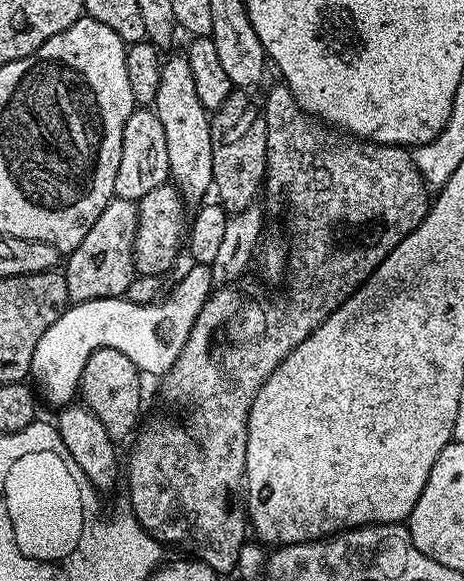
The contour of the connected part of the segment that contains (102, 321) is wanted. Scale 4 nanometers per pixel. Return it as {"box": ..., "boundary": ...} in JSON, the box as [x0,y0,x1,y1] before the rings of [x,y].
{"box":[29,263,213,410],"boundary":[[[192,263],[190,267],[191,269],[176,282],[175,289],[167,297],[164,295],[152,304],[138,305],[122,296],[114,296],[86,300],[80,304],[72,303],[68,306],[57,318],[57,322],[53,322],[53,326],[49,326],[45,334],[41,334],[41,339],[37,342],[37,350],[33,350],[29,376],[32,381],[35,379],[39,383],[37,392],[41,400],[43,395],[44,402],[52,404],[55,410],[62,410],[71,404],[79,391],[81,374],[85,370],[85,362],[89,362],[89,354],[93,354],[93,350],[102,348],[121,350],[121,354],[125,354],[125,358],[129,358],[129,362],[133,362],[133,366],[137,366],[140,373],[147,375],[148,372],[151,376],[166,377],[167,371],[177,360],[177,354],[181,352],[181,346],[185,346],[185,338],[189,336],[189,330],[193,330],[193,322],[197,322],[197,314],[201,314],[201,306],[205,306],[213,291],[210,267],[197,263]]]}

